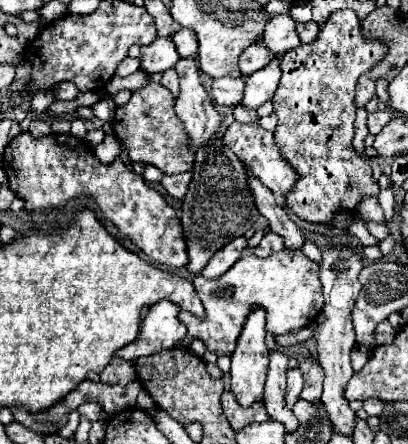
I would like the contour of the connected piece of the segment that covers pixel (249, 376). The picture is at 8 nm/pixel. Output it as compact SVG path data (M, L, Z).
M252 308L238 336L236 350L232 352L232 370L230 370L232 392L240 406L250 406L264 396L264 382L266 382L266 370L268 370L268 348L266 348L264 336L266 336L266 312L264 308Z

